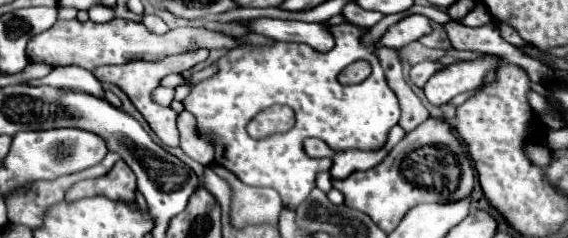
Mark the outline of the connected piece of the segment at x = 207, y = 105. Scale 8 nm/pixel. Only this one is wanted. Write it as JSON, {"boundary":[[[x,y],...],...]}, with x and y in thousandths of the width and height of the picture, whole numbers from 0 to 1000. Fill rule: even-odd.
{"boundary":[[[606,92],[606,101],[585,109],[585,143],[592,143],[592,193],[588,193],[581,218],[560,218],[560,210],[553,210],[553,202],[542,193],[542,185],[507,185],[507,176],[486,176],[486,185],[479,185],[475,202],[433,202],[433,193],[408,202],[408,210],[401,210],[401,218],[380,261],[384,303],[380,303],[377,319],[363,328],[363,336],[342,353],[342,361],[335,370],[335,395],[320,420],[320,429],[324,429],[324,454],[345,496],[345,538],[349,538],[349,555],[352,555],[356,571],[363,571],[363,580],[373,597],[377,639],[380,639],[380,647],[377,647],[377,689],[384,689],[384,697],[405,714],[405,723],[415,731],[430,773],[451,773],[451,782],[475,782],[475,790],[482,790],[482,798],[493,815],[493,832],[496,832],[496,866],[507,874],[507,882],[521,882],[521,866],[528,866],[528,857],[542,832],[542,815],[556,790],[556,739],[560,739],[563,723],[577,723],[581,697],[585,697],[585,672],[581,672],[581,664],[546,664],[546,655],[539,647],[539,630],[535,630],[535,613],[532,613],[532,597],[535,597],[539,580],[563,580],[563,588],[570,588],[588,639],[606,639],[606,630],[669,630],[669,622],[680,605],[680,580],[683,580],[687,538],[697,529],[697,521],[701,521],[701,496],[704,496],[701,412],[697,412],[694,387],[683,370],[680,328],[676,328],[676,303],[673,303],[673,286],[669,286],[669,269],[665,269],[665,244],[655,227],[655,202],[641,202],[641,193],[634,185],[634,143],[637,143],[637,126],[634,126],[630,109],[623,109],[623,101]],[[627,252],[648,261],[648,269],[655,277],[655,311],[651,311],[641,345],[634,345],[634,353],[620,353],[620,361],[599,353],[599,345],[595,345],[595,311],[599,311],[609,277],[616,277],[620,261],[627,261]],[[482,437],[500,437],[500,445],[511,445],[511,454],[518,462],[518,479],[521,479],[521,521],[518,521],[518,538],[507,546],[507,555],[500,555],[500,563],[482,563],[482,571],[475,571],[475,580],[447,588],[447,580],[433,555],[437,513],[440,513],[458,462],[475,454],[475,445],[482,445]]]}

